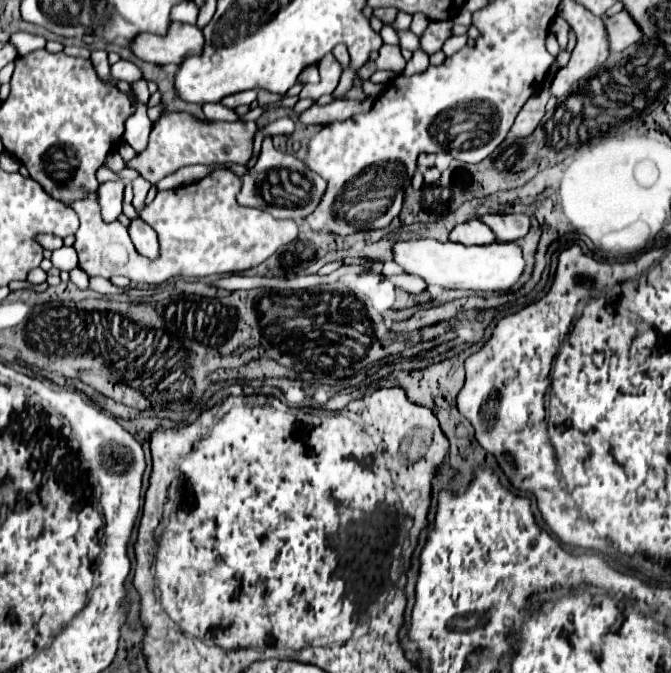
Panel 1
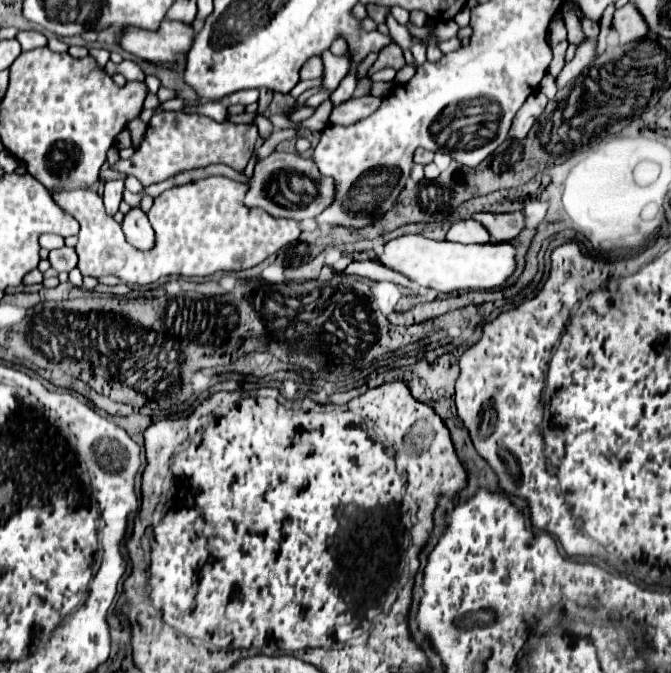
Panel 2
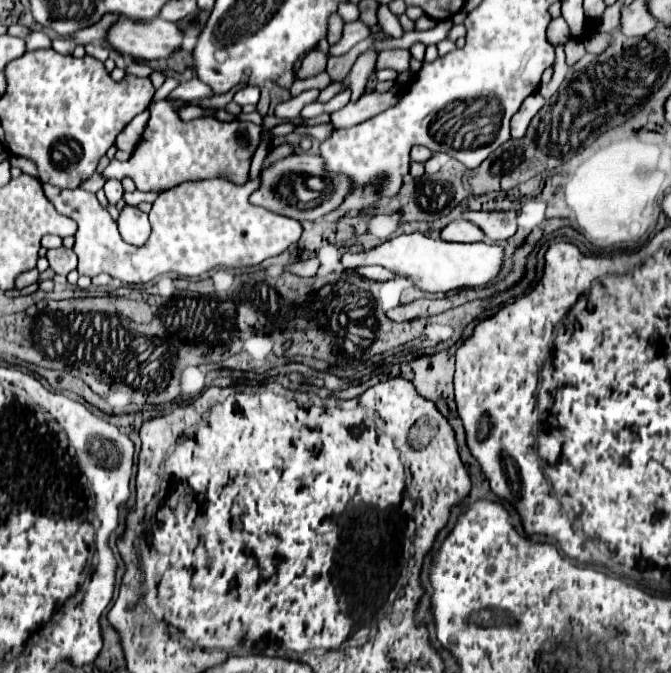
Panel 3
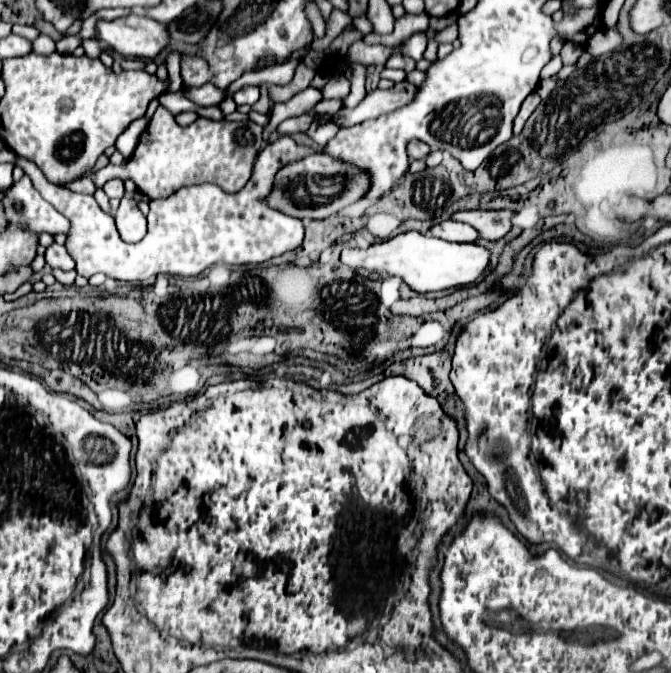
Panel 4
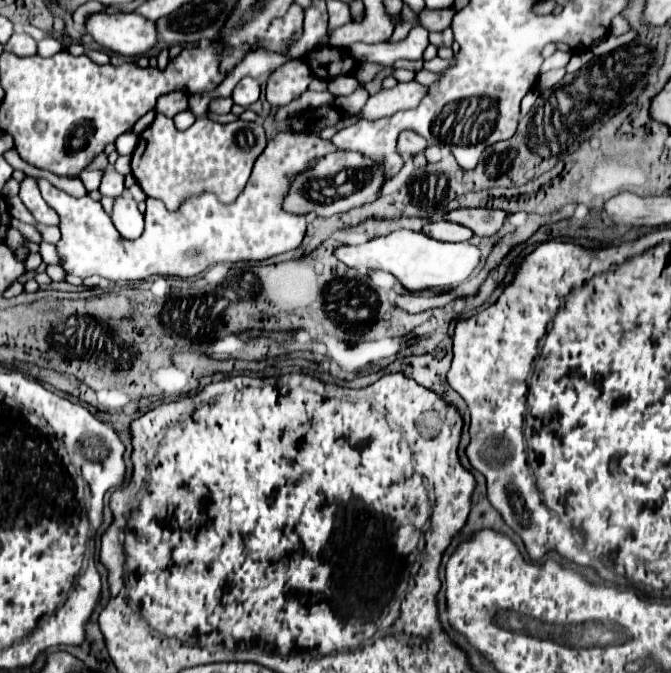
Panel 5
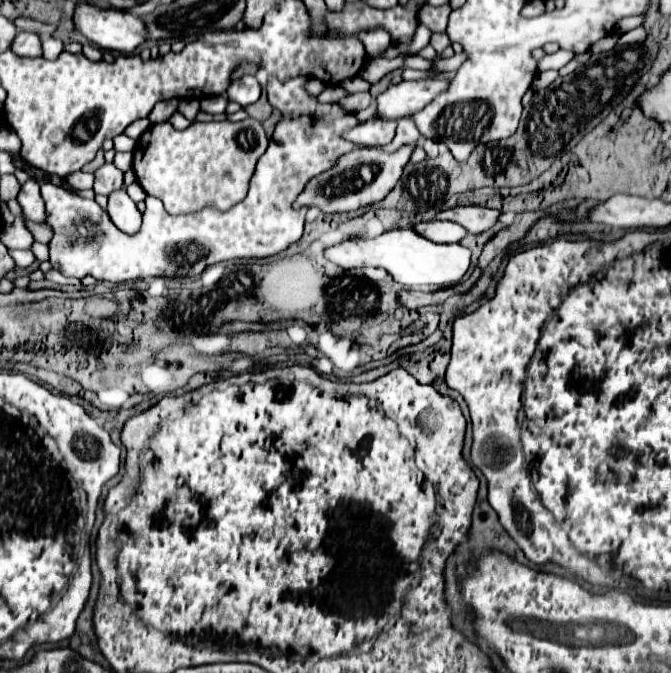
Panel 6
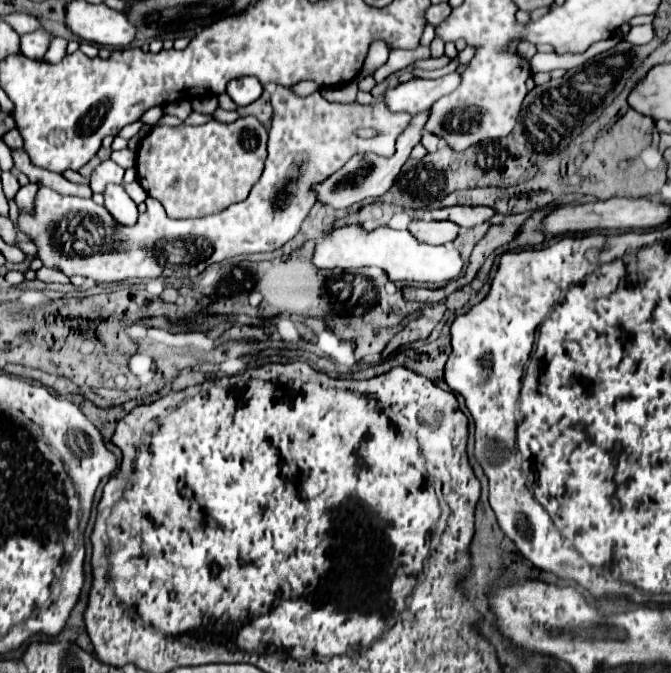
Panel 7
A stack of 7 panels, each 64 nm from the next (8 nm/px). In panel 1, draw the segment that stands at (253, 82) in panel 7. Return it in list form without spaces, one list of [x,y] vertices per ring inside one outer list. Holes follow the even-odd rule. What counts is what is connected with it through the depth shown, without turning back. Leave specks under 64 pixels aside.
[[[238,92],[238,94],[232,94],[232,96],[226,96],[222,100],[224,106],[228,108],[236,108],[240,104],[252,104],[256,100],[256,92]]]

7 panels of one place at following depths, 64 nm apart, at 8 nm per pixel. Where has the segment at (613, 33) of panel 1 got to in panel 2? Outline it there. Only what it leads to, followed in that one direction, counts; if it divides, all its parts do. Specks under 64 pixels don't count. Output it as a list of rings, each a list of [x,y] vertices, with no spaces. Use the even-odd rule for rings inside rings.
[[[628,2],[626,6],[616,10],[616,14],[614,14],[614,28],[618,30],[620,44],[632,42],[632,40],[640,40],[650,30],[646,20],[642,18],[642,14],[638,12],[638,8],[632,2]]]

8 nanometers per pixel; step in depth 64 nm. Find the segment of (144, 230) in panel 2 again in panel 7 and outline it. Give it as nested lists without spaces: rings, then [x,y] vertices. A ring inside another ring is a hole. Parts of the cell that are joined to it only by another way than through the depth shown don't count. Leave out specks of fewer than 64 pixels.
[[[108,184],[102,192],[106,210],[120,222],[120,224],[136,224],[138,220],[138,208],[134,200],[126,194],[124,186],[120,184]]]

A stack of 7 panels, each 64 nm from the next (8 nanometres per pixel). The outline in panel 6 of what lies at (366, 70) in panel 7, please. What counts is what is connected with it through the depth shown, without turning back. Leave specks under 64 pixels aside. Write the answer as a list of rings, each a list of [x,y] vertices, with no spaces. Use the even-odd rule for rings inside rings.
[[[372,30],[366,34],[362,32],[360,36],[364,40],[367,55],[371,59],[380,58],[381,53],[392,44],[392,40],[388,38],[388,32],[384,32],[384,30]]]

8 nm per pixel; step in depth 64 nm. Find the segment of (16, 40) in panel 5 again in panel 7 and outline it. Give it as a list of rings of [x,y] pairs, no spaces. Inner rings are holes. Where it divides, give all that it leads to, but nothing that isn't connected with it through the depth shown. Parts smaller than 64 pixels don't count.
[[[38,28],[36,32],[30,32],[30,34],[24,34],[22,36],[22,54],[32,58],[32,60],[42,60],[42,56],[46,54],[48,46],[50,46],[50,40],[54,36],[44,30],[44,28]]]

